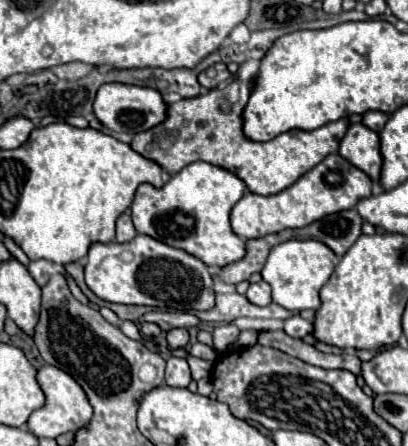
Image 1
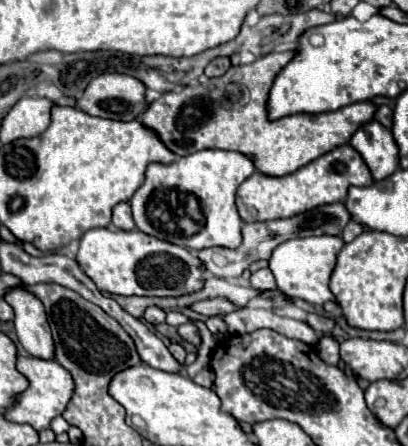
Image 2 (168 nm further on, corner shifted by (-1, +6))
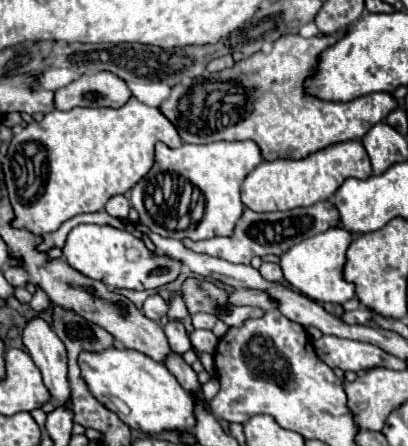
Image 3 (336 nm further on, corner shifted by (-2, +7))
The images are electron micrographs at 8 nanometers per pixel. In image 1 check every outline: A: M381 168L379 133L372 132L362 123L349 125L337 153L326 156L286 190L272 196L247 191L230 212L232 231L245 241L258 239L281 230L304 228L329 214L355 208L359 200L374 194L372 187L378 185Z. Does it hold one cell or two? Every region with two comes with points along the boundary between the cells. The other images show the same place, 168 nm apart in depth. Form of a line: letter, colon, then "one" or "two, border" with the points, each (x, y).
A: two, border (337, 153), (361, 169), (375, 184)

